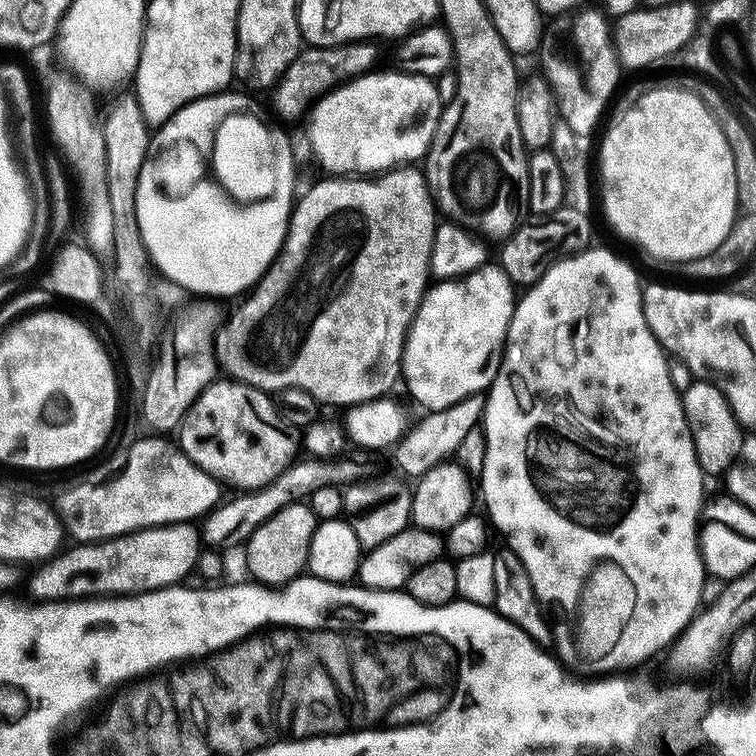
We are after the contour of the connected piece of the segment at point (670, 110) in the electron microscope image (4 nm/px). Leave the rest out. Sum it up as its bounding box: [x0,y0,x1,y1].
[600,86,738,262]

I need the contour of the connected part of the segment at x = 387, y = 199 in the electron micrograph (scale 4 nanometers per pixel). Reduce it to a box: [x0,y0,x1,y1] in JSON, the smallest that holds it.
[214,166,438,406]

